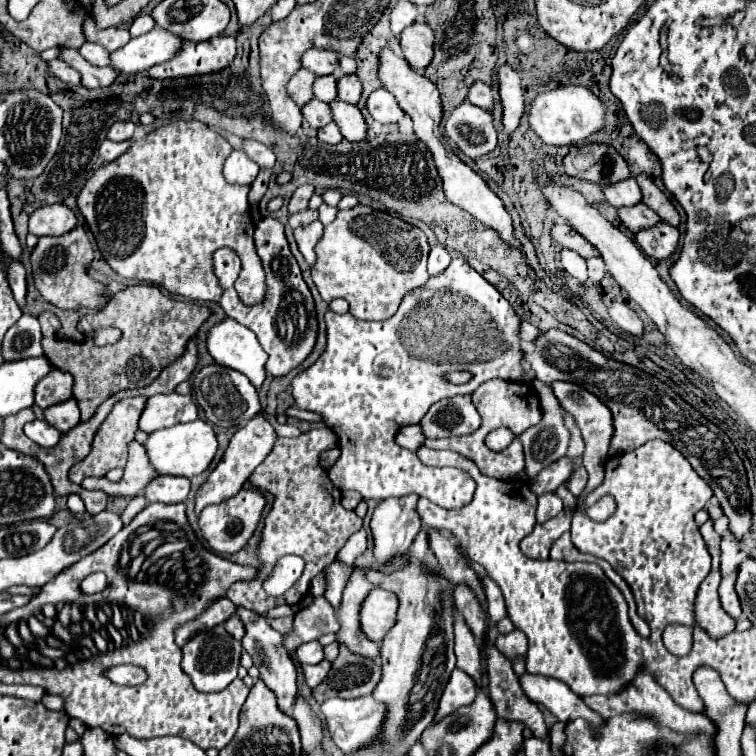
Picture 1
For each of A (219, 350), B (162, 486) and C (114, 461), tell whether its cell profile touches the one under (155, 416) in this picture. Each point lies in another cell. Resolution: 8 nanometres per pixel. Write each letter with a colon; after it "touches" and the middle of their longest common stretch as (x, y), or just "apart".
A: apart
B: apart
C: touches (142, 413)

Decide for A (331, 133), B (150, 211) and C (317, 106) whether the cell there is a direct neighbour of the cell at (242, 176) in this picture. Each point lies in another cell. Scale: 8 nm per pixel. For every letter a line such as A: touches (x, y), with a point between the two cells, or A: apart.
A: apart
B: touches (226, 179)
C: apart

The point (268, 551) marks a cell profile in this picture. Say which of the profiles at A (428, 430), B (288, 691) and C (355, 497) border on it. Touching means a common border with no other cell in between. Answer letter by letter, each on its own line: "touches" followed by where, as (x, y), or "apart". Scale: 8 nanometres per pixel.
A: apart
B: touches (252, 610)
C: touches (343, 505)

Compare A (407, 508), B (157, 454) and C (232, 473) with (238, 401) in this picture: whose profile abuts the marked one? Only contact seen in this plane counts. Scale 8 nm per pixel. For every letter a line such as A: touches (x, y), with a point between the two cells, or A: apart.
A: apart
B: touches (208, 422)
C: touches (248, 421)

